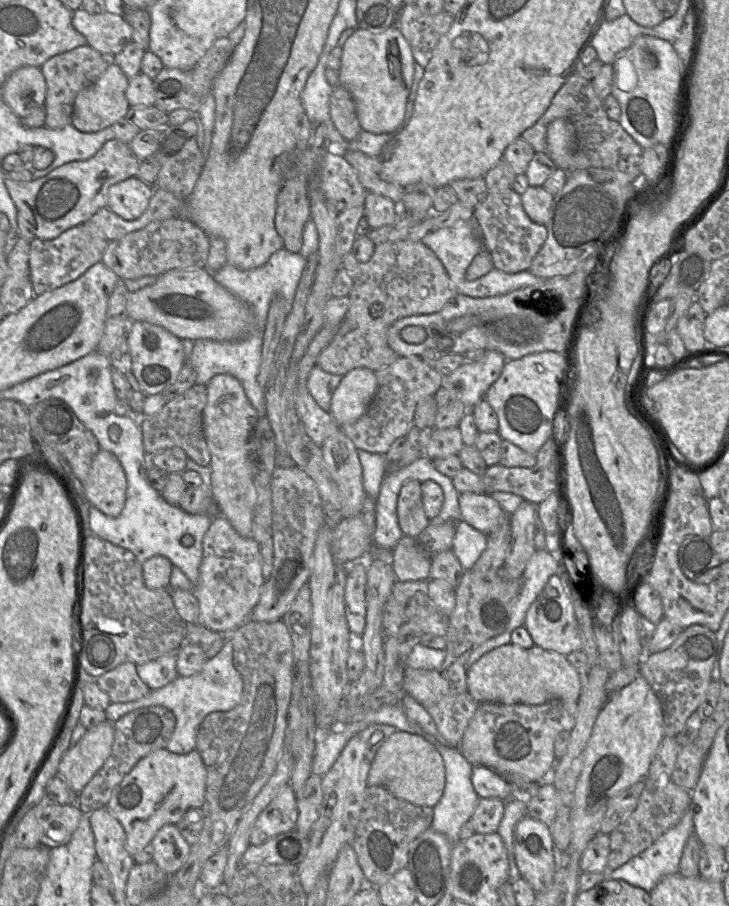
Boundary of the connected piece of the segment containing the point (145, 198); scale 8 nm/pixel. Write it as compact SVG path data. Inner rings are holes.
M137 177L110 186L106 207L124 220L136 220L147 209L154 188Z

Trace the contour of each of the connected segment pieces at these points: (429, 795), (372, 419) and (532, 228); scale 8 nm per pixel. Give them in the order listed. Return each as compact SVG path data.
M396 731L376 752L368 774L368 786L382 786L400 799L433 808L444 792L443 759L425 736Z
M399 357L391 365L375 372L377 389L364 414L356 421L341 427L357 450L386 455L393 442L407 435L413 421L417 404L428 396L433 396L443 386L444 377L430 368L422 358Z
M513 189L487 194L474 209L473 220L479 224L483 248L491 256L494 268L505 273L518 273L529 269L547 238L545 225L533 222L523 209L521 195Z

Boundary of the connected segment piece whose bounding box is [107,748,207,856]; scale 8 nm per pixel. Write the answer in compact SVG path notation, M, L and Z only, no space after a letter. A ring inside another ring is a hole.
M157 749L143 757L113 790L107 804L109 811L119 820L126 832L126 849L135 856L151 844L157 832L167 824L177 824L190 808L202 808L207 786L207 770L197 750L175 754Z

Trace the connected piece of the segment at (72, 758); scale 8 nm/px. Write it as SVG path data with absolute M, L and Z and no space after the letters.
M106 720L87 730L82 739L65 752L59 764L58 776L61 776L75 793L79 794L104 765L112 752L114 736L114 723Z

